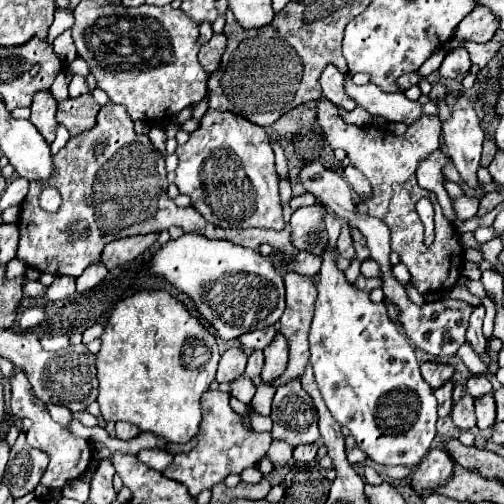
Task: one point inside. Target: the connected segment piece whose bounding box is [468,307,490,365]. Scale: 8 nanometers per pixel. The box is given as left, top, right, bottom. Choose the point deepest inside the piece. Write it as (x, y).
(476, 340)

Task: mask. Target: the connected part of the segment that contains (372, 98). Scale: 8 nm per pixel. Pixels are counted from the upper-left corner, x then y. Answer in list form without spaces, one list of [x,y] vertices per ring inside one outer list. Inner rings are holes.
[[[346,77],[346,87],[348,95],[352,95],[352,99],[356,99],[356,103],[374,117],[402,121],[406,125],[422,117],[422,105],[418,101],[410,101],[404,93],[384,93],[374,83],[358,87],[352,83],[350,77]]]

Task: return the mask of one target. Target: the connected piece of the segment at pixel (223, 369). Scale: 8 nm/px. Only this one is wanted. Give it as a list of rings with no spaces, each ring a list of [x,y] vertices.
[[[232,347],[228,349],[218,363],[218,371],[216,371],[216,381],[224,383],[224,381],[232,381],[238,375],[242,375],[246,369],[246,353],[240,347]]]

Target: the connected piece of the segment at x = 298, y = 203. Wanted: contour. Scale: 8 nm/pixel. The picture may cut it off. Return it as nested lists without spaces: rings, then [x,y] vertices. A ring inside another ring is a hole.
[[[307,192],[303,195],[300,195],[296,198],[292,198],[290,200],[290,208],[292,211],[296,211],[296,209],[303,207],[303,206],[310,206],[316,203],[316,197],[312,195],[311,193]]]

